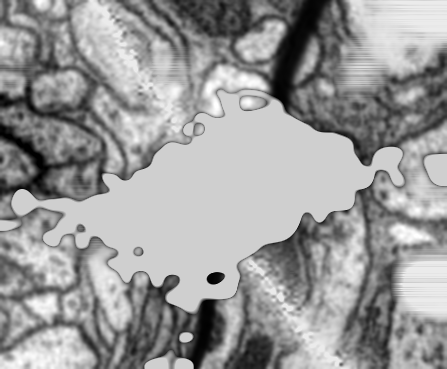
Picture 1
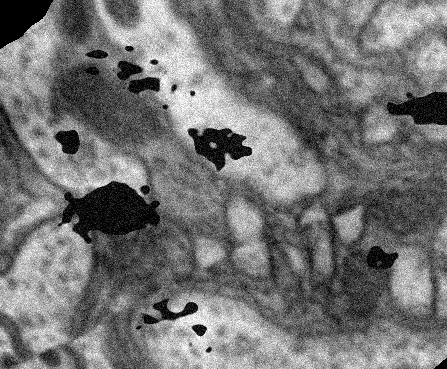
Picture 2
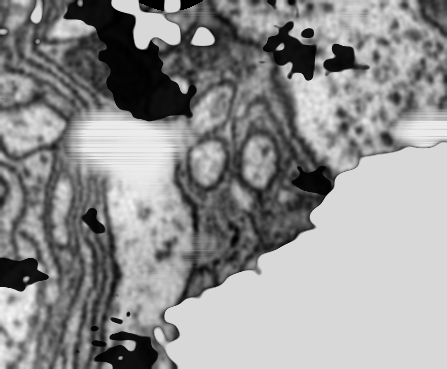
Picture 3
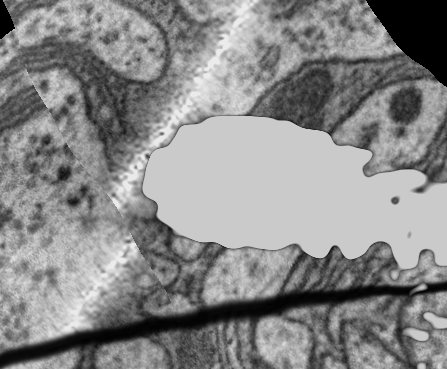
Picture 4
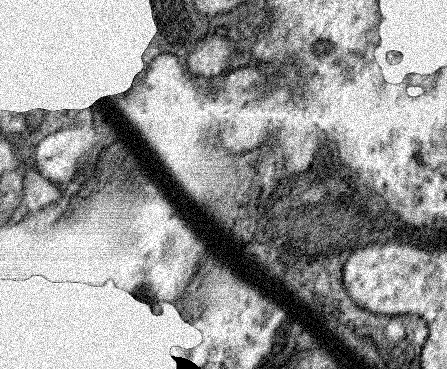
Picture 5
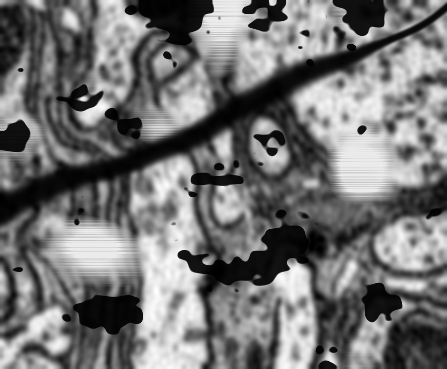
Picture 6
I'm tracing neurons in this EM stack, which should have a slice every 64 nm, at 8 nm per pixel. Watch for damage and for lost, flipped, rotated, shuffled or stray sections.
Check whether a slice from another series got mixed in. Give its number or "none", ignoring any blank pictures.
none

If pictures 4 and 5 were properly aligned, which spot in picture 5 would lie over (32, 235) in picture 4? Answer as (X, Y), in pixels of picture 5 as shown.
(397, 89)

